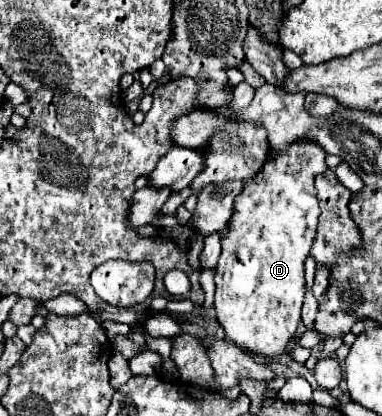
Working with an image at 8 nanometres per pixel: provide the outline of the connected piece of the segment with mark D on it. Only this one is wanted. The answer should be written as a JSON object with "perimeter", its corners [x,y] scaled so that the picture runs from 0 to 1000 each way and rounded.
{"perimeter":[[[777,339],[736,373],[704,373],[683,416],[668,421],[657,440],[641,445],[636,464],[615,478],[615,512],[605,522],[605,555],[579,575],[584,603],[568,632],[563,661],[563,748],[568,772],[584,786],[594,820],[620,834],[715,863],[741,853],[767,820],[767,800],[788,776],[788,733],[798,719],[798,666],[793,632],[814,603],[830,560],[830,459],[819,430],[856,406],[851,363],[819,339]]]}

